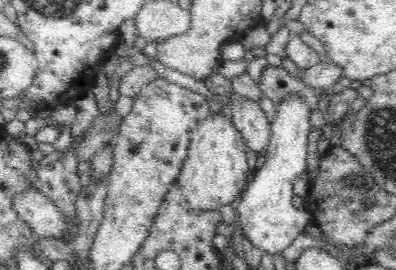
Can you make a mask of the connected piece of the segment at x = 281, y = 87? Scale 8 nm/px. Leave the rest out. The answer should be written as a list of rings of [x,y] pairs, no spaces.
[[[270,66],[263,71],[260,88],[262,93],[274,102],[274,106],[282,104],[286,96],[300,97],[310,110],[318,110],[319,98],[306,83],[293,78],[284,68]]]

